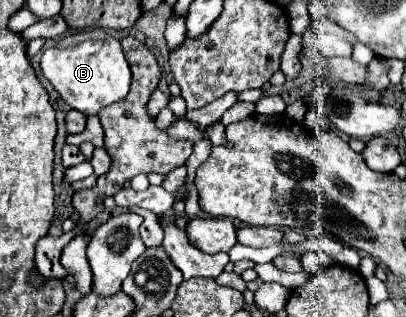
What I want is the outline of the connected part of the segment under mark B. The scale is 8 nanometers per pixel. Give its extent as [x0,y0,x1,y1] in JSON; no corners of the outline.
[40,30,132,116]

